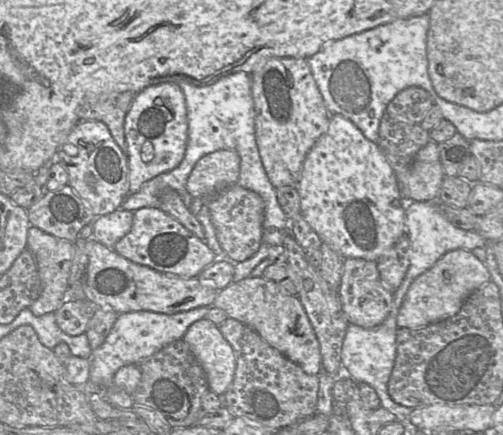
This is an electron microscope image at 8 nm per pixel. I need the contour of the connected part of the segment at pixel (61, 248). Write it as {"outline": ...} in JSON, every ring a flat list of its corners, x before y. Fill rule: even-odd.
{"outline":[[30,226,28,230,27,249,33,254,42,282,39,298,29,307,35,316,55,312,67,298,68,279,74,257,74,243,48,234,41,229]]}

